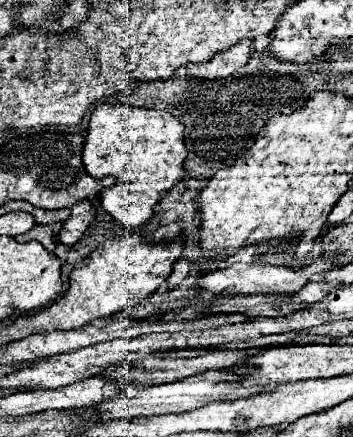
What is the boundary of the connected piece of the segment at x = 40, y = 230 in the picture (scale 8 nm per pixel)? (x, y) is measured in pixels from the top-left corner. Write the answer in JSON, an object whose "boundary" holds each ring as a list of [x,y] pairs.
{"boundary":[[[52,223],[52,225],[34,225],[30,231],[22,233],[22,235],[16,235],[22,243],[24,241],[40,241],[48,251],[54,251],[56,247],[56,235],[60,231],[60,223]]]}

